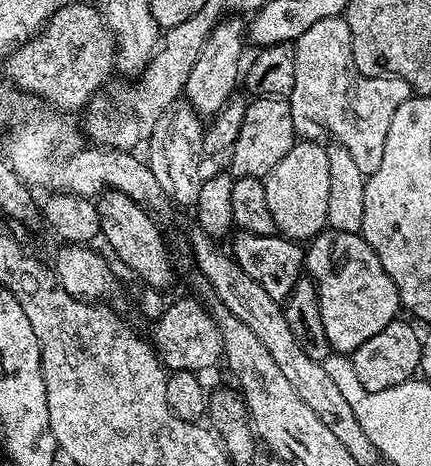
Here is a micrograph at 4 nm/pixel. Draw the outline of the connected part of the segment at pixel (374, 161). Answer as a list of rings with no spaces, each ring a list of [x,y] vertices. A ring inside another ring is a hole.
[[[323,17],[311,25],[294,46],[295,89],[288,95],[293,123],[299,129],[304,123],[322,127],[336,142],[345,146],[352,160],[368,177],[383,162],[383,145],[387,142],[387,129],[395,109],[411,97],[407,81],[394,75],[364,75],[355,65],[351,49],[351,29],[344,17]]]

